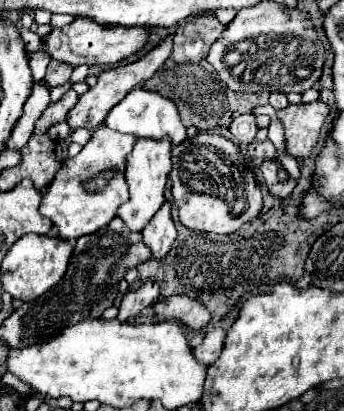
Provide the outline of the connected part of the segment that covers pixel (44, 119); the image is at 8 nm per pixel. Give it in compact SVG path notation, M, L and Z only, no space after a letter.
M68 91L60 101L50 103L50 107L46 107L46 111L44 111L44 113L40 115L40 119L36 121L34 133L46 133L52 125L64 121L66 115L68 115L68 111L76 105L76 101L78 101L76 91Z

